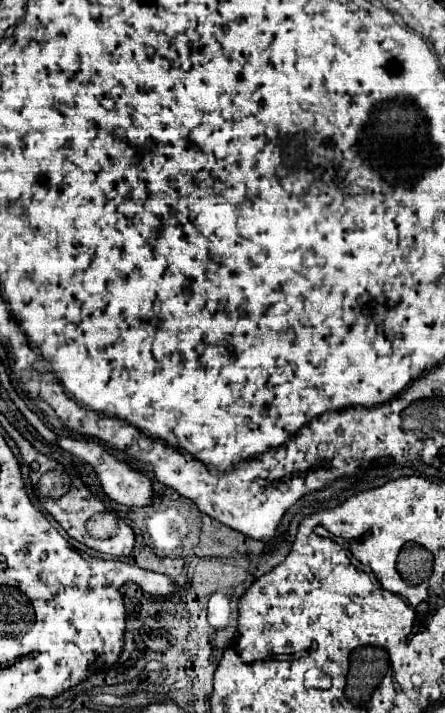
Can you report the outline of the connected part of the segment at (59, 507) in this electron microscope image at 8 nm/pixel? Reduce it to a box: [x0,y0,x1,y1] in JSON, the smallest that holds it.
[43,477,133,557]

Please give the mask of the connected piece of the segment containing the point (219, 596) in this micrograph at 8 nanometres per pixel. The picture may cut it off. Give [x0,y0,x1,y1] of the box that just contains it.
[209,593,231,631]

